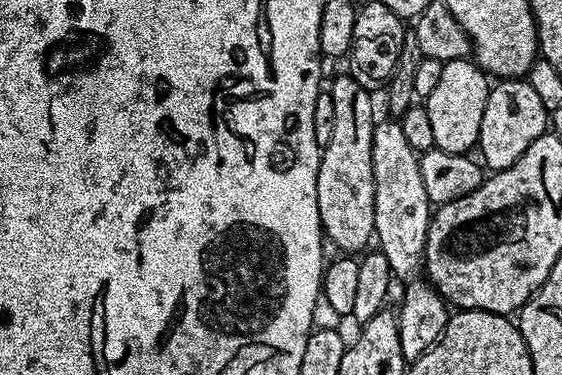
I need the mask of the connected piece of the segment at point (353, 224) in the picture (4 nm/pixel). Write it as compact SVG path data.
M341 73L330 90L334 97L334 134L322 148L318 165L320 226L331 246L341 247L344 253L363 252L375 236L373 140L378 114L372 108L373 92L358 85L352 75Z

